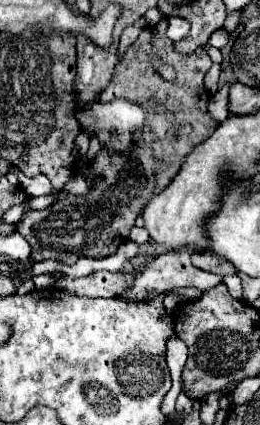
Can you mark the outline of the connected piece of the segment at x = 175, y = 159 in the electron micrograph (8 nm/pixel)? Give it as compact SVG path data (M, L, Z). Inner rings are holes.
M164 20L142 30L138 40L126 50L120 64L116 64L114 76L98 100L110 102L114 98L126 98L144 106L144 128L134 132L134 146L130 152L116 154L102 148L96 154L96 158L90 162L90 178L100 180L90 186L90 196L70 194L44 210L30 210L24 214L22 224L18 222L18 232L24 238L34 238L36 234L40 236L40 242L30 242L34 262L46 258L56 260L62 252L70 252L70 264L74 264L74 260L80 256L104 258L114 254L118 246L128 240L130 228L134 226L134 220L142 208L170 184L192 148L208 140L218 126L206 110L210 94L202 82L210 66L212 60L202 48L198 48L192 56L180 56L172 48L172 40L164 34ZM152 54L176 70L174 80L164 80L156 68L148 64ZM114 196L126 196L126 206L124 202L122 206L114 202Z

